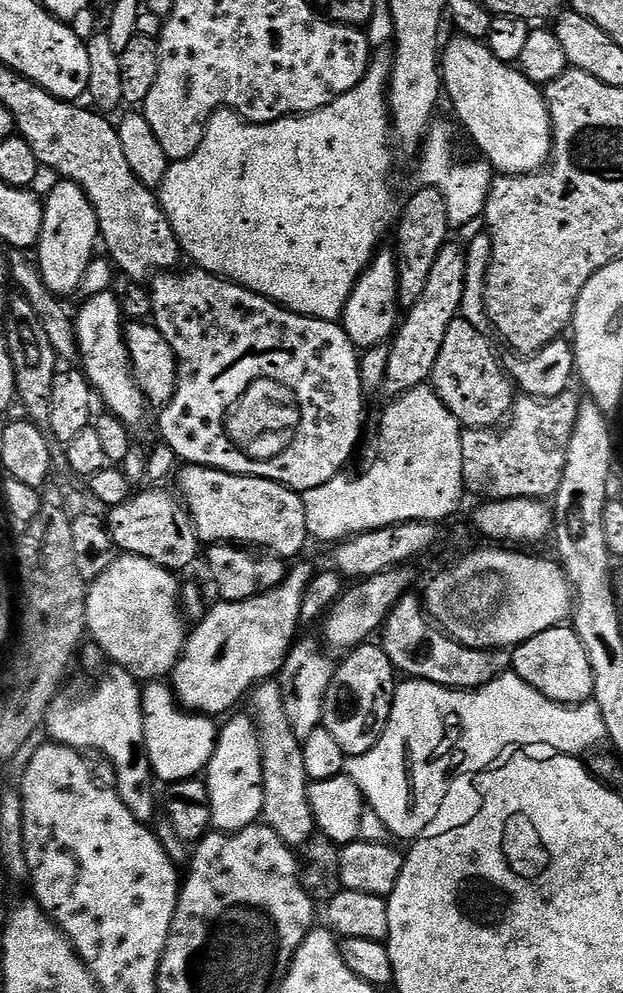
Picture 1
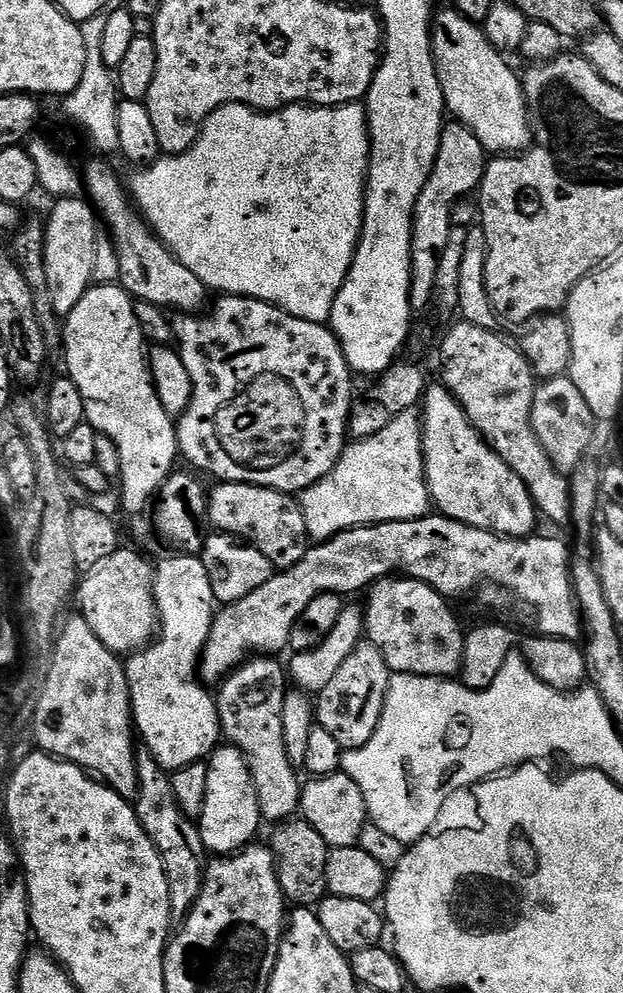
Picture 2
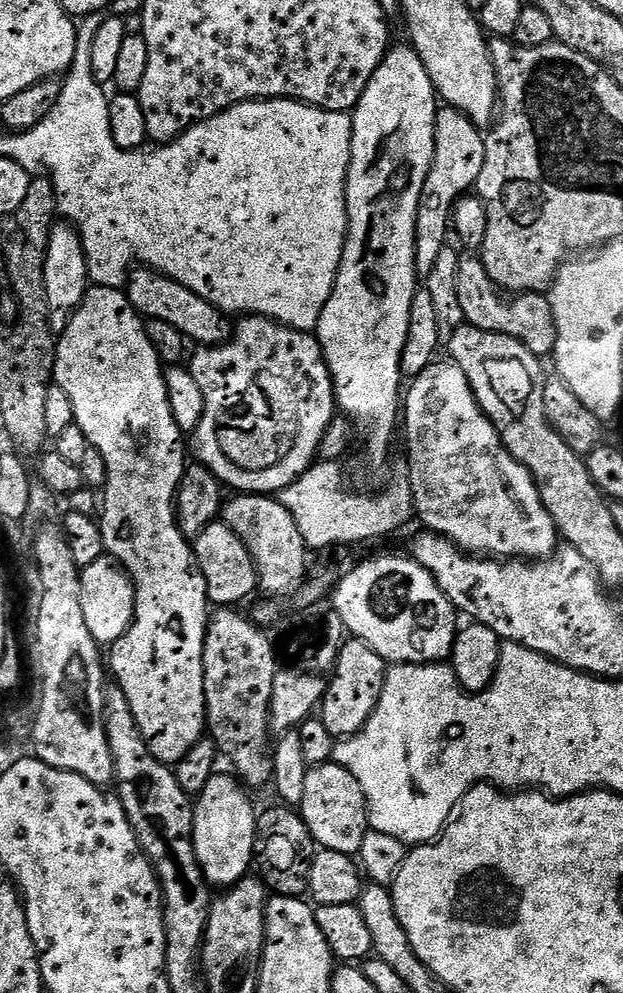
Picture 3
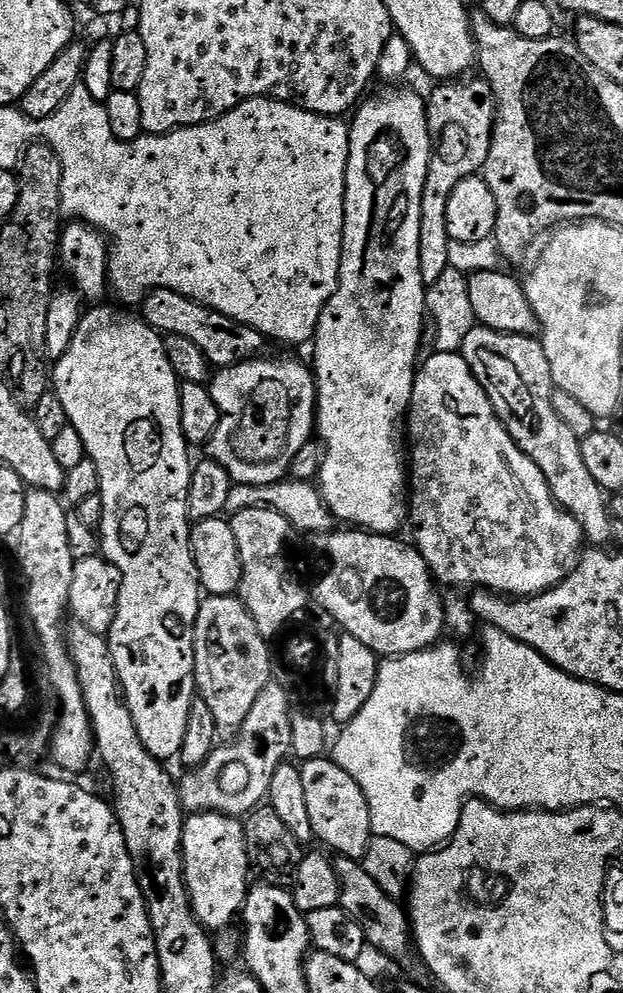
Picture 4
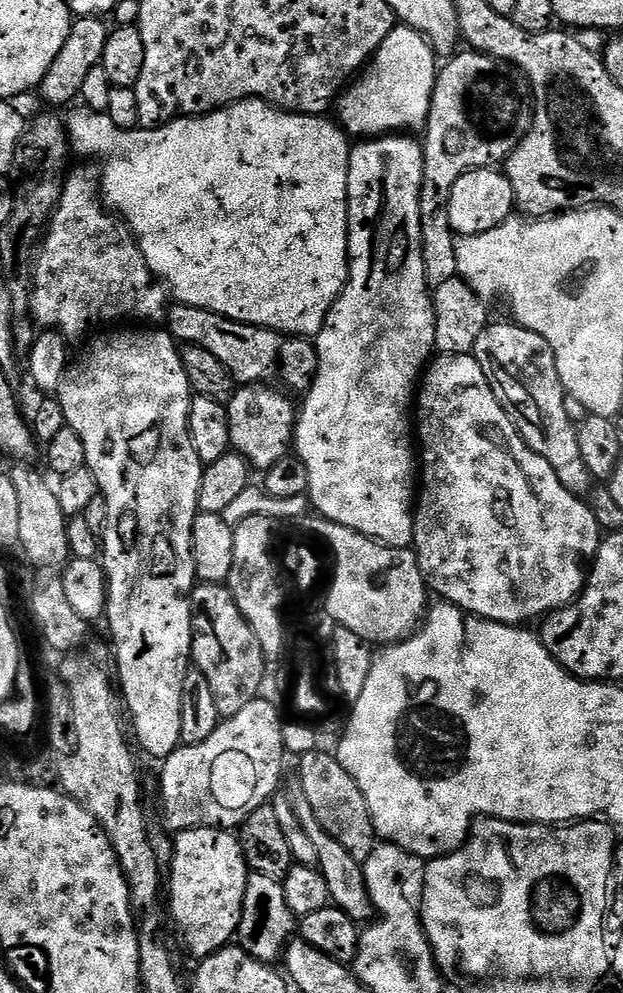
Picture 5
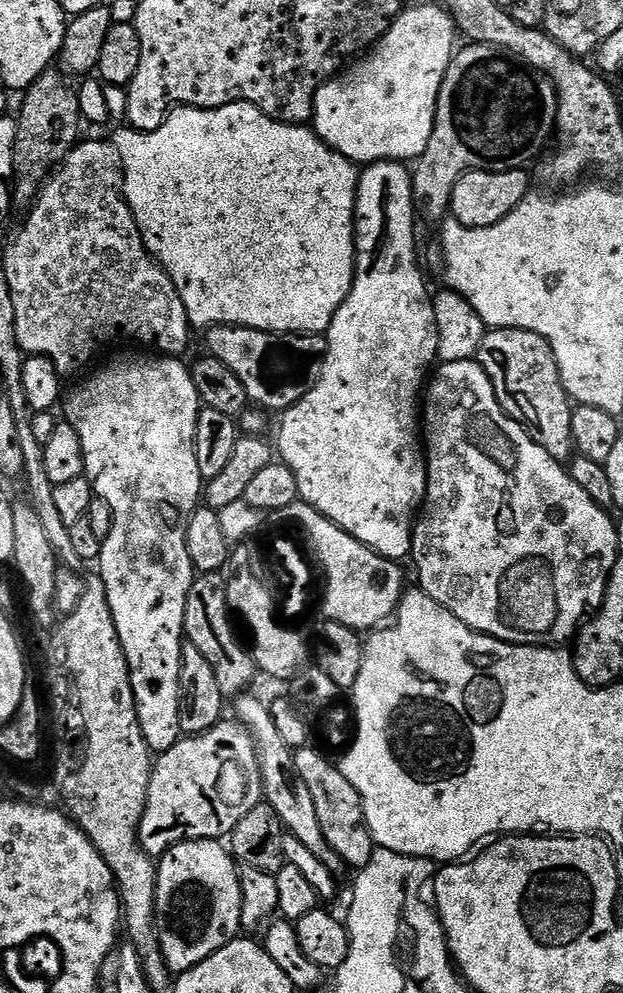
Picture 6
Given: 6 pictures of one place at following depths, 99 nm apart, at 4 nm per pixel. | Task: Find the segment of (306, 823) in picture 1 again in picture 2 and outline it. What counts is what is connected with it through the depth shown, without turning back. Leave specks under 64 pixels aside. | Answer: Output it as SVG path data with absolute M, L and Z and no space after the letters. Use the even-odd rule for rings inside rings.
M264 654L245 660L224 677L215 698L223 739L237 748L248 763L261 817L283 822L300 812L302 779L290 762L290 754L286 754L286 738L282 738L282 706L290 691L290 677L285 665L276 660Z

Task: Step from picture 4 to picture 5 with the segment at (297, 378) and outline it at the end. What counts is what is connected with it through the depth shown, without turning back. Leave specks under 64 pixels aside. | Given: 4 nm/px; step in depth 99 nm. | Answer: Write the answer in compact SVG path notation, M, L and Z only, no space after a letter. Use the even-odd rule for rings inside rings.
M245 384L237 387L227 402L232 448L248 461L253 469L266 470L289 455L294 444L297 405L291 404L283 391L267 384Z

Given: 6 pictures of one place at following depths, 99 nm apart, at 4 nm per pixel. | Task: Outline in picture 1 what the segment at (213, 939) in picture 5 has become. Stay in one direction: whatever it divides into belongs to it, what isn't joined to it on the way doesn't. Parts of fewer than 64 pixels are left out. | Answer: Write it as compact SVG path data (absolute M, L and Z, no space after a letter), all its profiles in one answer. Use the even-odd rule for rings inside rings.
M233 715L228 725L219 729L216 749L206 769L206 783L210 798L212 828L229 834L257 823L264 811L264 775L262 774L262 746L260 729L253 717Z

